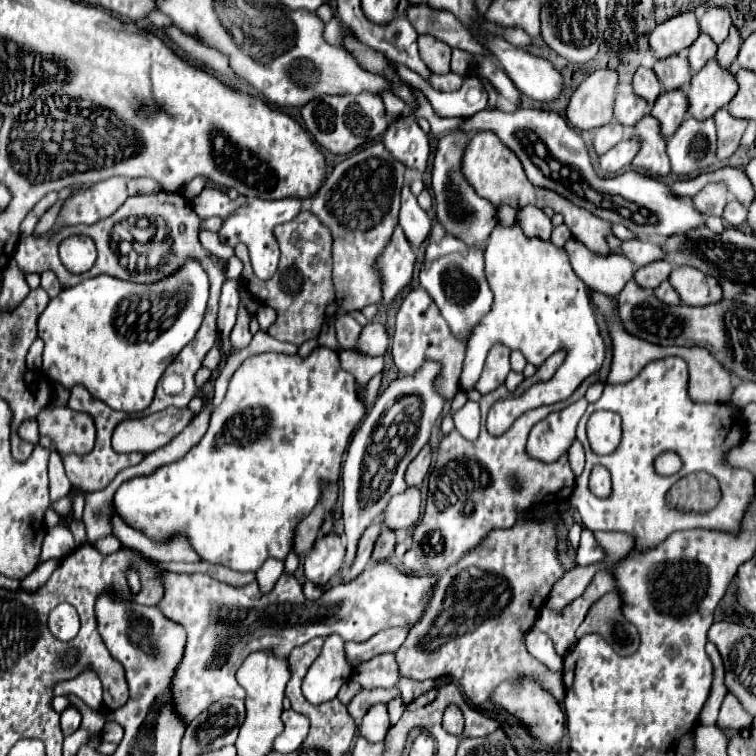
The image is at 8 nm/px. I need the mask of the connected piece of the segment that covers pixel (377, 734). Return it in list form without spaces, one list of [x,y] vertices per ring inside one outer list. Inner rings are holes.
[[[383,703],[371,707],[367,711],[367,715],[363,717],[363,721],[357,725],[357,731],[361,737],[365,737],[371,743],[377,743],[385,737],[387,729],[389,729],[389,715],[387,715],[387,707]]]

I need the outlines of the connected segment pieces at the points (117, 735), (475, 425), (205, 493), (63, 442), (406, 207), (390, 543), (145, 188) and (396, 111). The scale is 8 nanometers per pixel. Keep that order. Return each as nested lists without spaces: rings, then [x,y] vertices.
[[[109,721],[103,727],[103,739],[111,741],[111,743],[119,743],[123,739],[123,727],[119,727],[119,723],[115,723],[115,721]]]
[[[467,401],[459,413],[453,413],[455,429],[469,441],[475,441],[479,437],[479,419],[479,403],[475,401]]]
[[[317,347],[307,357],[301,357],[297,353],[295,355],[263,353],[263,355],[249,357],[243,361],[243,365],[231,377],[231,383],[227,387],[227,395],[225,395],[223,403],[217,409],[213,409],[211,419],[209,419],[209,429],[203,435],[203,439],[185,457],[181,457],[169,465],[163,465],[149,475],[137,475],[133,479],[123,481],[123,485],[119,485],[119,489],[115,491],[115,505],[119,509],[119,515],[127,523],[131,523],[135,529],[147,533],[151,539],[163,541],[163,539],[171,537],[173,533],[183,533],[189,537],[191,545],[201,555],[201,559],[205,559],[209,563],[221,563],[233,571],[255,573],[265,563],[265,559],[275,557],[275,559],[283,561],[287,557],[287,553],[293,549],[293,537],[295,537],[297,525],[313,511],[313,507],[321,499],[321,481],[339,481],[343,453],[347,451],[349,441],[351,441],[355,429],[359,427],[359,423],[363,421],[363,417],[365,417],[365,407],[357,399],[355,377],[351,373],[347,373],[345,369],[341,369],[337,351],[327,349],[327,347]]]
[[[49,405],[41,411],[37,423],[39,435],[49,437],[61,457],[87,455],[95,447],[95,423],[87,413]]]
[[[403,187],[401,195],[401,211],[399,211],[399,225],[405,231],[407,241],[417,251],[431,233],[431,217],[417,205],[417,197],[409,191],[409,187]]]
[[[383,529],[381,535],[379,535],[379,539],[377,539],[377,543],[375,543],[373,559],[381,561],[381,559],[387,559],[389,555],[393,555],[395,543],[397,543],[397,533],[391,531],[391,529]]]
[[[135,177],[135,179],[127,179],[127,193],[129,195],[155,195],[161,193],[163,187],[159,187],[159,183],[155,183],[149,177]]]
[[[383,95],[383,103],[385,103],[385,109],[387,109],[391,121],[397,121],[399,117],[403,117],[403,111],[407,109],[407,107],[403,107],[403,103],[399,103],[399,99],[395,99],[393,95]]]

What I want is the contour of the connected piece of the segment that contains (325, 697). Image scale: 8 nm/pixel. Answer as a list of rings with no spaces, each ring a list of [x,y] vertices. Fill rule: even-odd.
[[[339,635],[325,637],[323,651],[311,663],[307,675],[303,677],[303,695],[309,703],[323,703],[337,697],[337,691],[347,681],[351,673],[351,665],[345,659],[343,639]]]

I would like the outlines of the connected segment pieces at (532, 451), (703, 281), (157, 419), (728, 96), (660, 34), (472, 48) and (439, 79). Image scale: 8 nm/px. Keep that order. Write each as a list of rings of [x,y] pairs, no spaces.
[[[581,397],[579,401],[571,403],[569,407],[549,413],[543,421],[539,421],[527,441],[527,453],[541,461],[555,461],[559,459],[575,441],[577,423],[587,409],[587,399]]]
[[[675,267],[669,283],[681,295],[681,301],[687,305],[703,307],[707,303],[717,303],[721,299],[721,285],[715,277],[695,271],[695,267]]]
[[[167,407],[159,413],[139,417],[141,421],[119,423],[113,431],[115,451],[143,451],[151,453],[169,443],[179,431],[183,431],[197,413],[191,409]]]
[[[711,59],[691,79],[691,87],[687,91],[689,115],[695,119],[713,117],[717,109],[729,105],[737,89],[739,83],[735,83],[735,71],[731,67],[723,71],[723,67],[719,67],[715,59]]]
[[[685,11],[675,15],[663,23],[659,23],[649,35],[649,45],[655,49],[657,57],[669,57],[685,51],[699,37],[699,21],[695,19],[695,11]]]
[[[423,3],[409,5],[407,19],[419,35],[433,35],[451,47],[469,51],[471,55],[487,55],[487,47],[483,47],[483,43],[475,43],[475,39],[463,31],[463,23],[453,15],[447,15],[447,11],[431,11],[431,7],[423,7]]]
[[[447,73],[447,75],[433,75],[431,77],[431,87],[437,91],[457,91],[463,85],[463,77],[455,75],[455,73]]]

